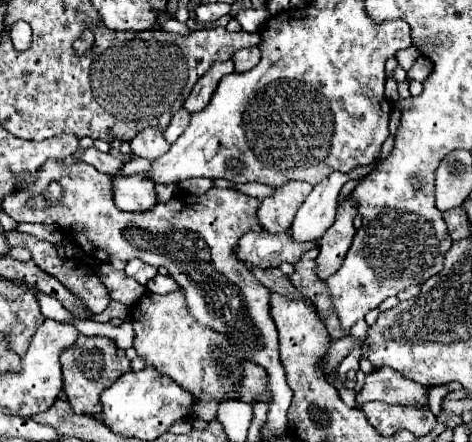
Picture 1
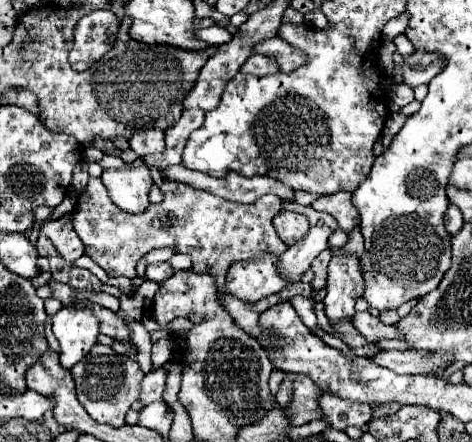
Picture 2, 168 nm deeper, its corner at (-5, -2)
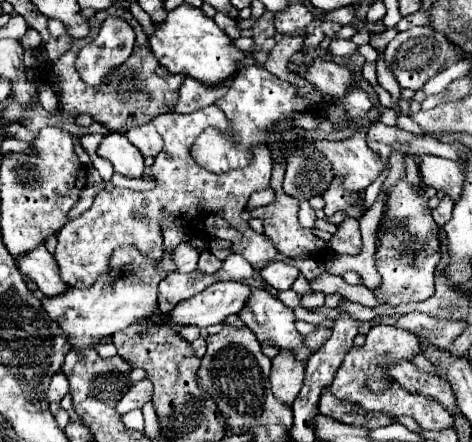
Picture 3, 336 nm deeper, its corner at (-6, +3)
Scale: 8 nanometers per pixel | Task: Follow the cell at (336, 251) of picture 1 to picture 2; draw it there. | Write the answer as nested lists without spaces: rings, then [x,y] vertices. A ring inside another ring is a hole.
[[[339,253],[329,263],[325,313],[331,325],[351,321],[355,315],[355,301],[363,295],[363,277],[359,273],[359,259]]]

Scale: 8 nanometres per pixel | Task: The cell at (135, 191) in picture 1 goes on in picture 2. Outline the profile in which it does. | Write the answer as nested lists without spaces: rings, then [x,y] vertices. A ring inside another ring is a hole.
[[[123,165],[119,169],[103,169],[103,185],[111,199],[127,213],[141,213],[149,205],[149,189],[153,185],[147,165]]]

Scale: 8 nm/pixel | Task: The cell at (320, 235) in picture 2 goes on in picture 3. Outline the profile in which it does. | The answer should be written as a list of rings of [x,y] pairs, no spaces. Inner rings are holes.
[[[276,260],[276,262],[268,264],[268,266],[262,268],[262,272],[260,272],[260,276],[262,276],[272,288],[276,288],[276,290],[288,290],[288,288],[292,288],[292,284],[294,284],[294,280],[298,278],[298,274],[300,274],[300,270],[298,270],[296,266],[286,264],[286,262],[282,262],[282,260]]]

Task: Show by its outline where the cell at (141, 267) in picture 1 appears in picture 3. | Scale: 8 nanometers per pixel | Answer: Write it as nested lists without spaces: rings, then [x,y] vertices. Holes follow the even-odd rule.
[[[184,242],[172,250],[172,262],[176,264],[176,272],[190,272],[196,268],[198,252],[188,242]]]

